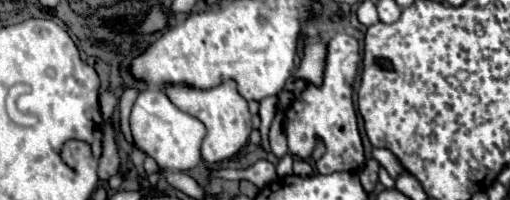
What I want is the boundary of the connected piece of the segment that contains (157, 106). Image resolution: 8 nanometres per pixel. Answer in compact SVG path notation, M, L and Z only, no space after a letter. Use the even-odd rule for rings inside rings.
M148 87L142 91L132 107L130 113L130 129L134 143L148 155L152 157L162 169L168 171L188 171L196 167L202 157L200 157L200 143L206 135L204 123L200 123L196 117L180 111L164 91Z

